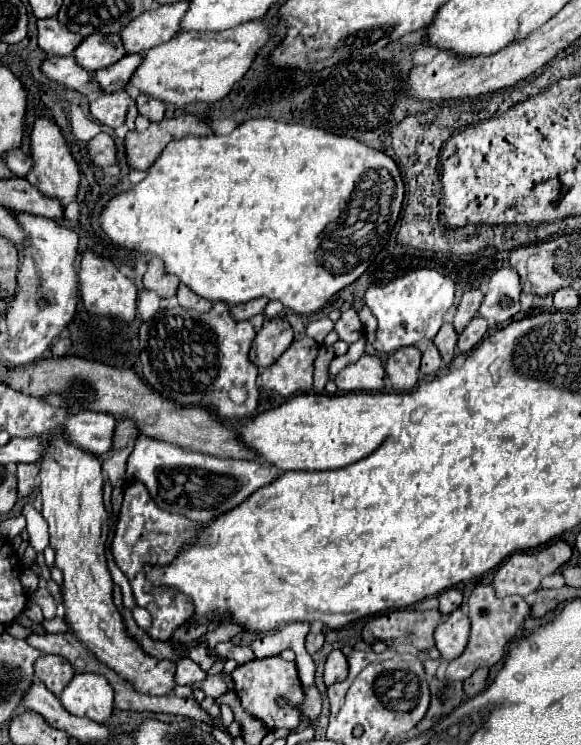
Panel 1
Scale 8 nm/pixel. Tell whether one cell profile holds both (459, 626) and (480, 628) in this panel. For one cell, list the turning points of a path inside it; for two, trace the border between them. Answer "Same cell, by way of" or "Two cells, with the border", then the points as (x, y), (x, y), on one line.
Two cells, with the border (449, 661), (461, 656), (469, 641), (471, 621), (469, 620), (466, 608)

